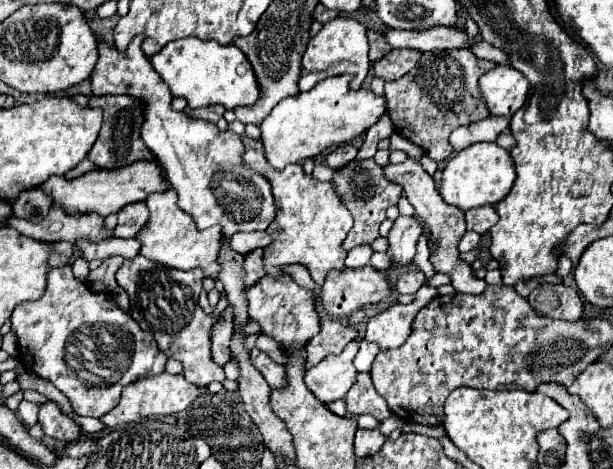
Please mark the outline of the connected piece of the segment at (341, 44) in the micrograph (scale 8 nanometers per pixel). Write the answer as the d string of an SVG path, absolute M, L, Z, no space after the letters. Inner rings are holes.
M339 16L327 24L323 24L321 32L313 36L307 44L307 50L303 54L303 68L301 68L301 78L299 78L299 90L311 90L319 80L331 78L331 76L341 76L341 74L351 74L353 80L349 82L351 88L359 90L363 78L369 72L369 44L365 36L365 26L359 24L353 18Z

